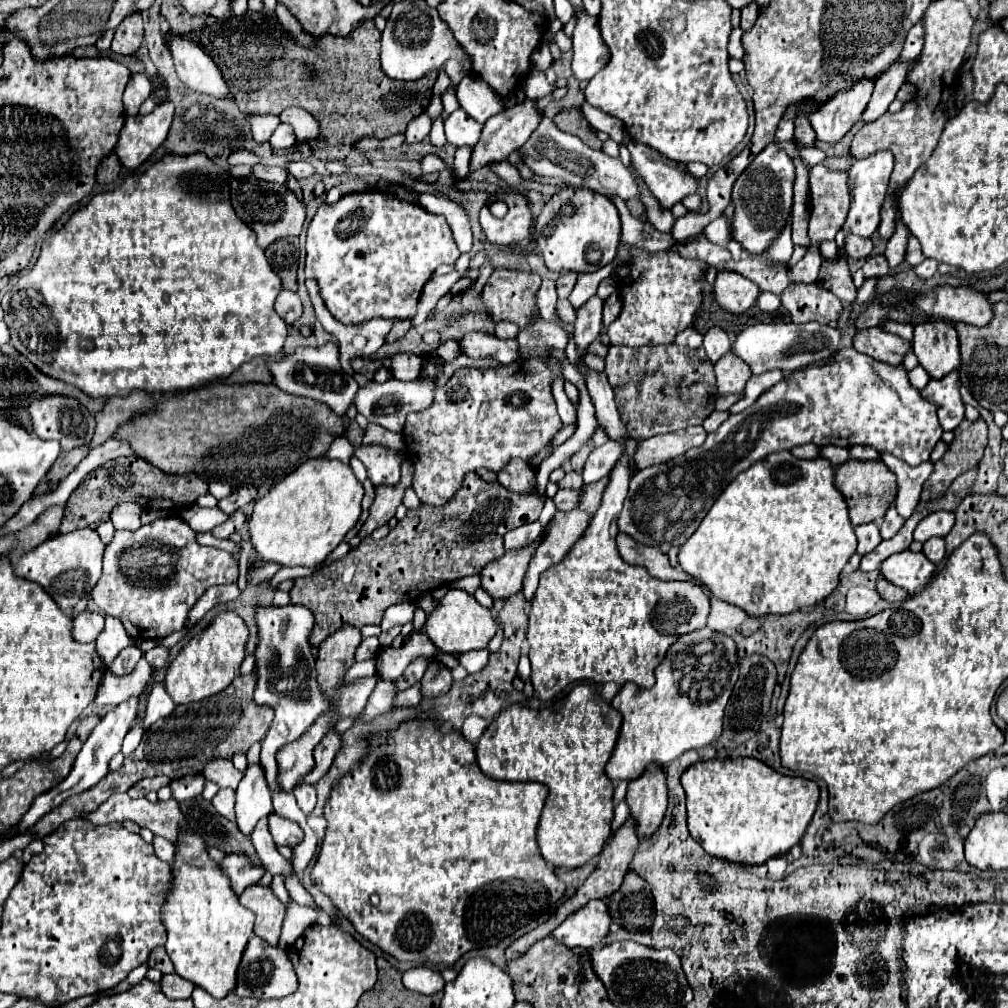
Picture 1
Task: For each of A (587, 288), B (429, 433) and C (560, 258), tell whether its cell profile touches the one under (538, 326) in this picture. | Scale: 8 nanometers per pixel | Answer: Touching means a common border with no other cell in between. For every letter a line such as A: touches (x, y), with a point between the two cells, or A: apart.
A: apart
B: touches (531, 357)
C: apart

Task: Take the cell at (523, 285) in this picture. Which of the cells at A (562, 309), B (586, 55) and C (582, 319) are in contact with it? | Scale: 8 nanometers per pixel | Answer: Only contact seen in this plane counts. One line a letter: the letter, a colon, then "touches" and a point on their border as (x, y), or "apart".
A: apart
B: apart
C: apart

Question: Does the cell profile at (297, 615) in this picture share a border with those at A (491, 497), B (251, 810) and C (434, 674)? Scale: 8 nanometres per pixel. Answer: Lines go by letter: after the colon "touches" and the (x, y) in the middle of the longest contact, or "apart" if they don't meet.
A: touches (313, 616)
B: touches (264, 770)
C: apart

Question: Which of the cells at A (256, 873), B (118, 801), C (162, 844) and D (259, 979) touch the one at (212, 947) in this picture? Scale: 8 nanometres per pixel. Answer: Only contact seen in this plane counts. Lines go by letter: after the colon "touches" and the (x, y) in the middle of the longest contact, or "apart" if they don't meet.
A: touches (229, 879)
B: touches (178, 832)
C: touches (174, 853)
D: touches (238, 961)

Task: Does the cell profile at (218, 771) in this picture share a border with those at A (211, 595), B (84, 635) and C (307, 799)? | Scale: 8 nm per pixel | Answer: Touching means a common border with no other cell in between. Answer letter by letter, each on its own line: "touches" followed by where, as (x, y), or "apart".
A: apart
B: apart
C: apart

